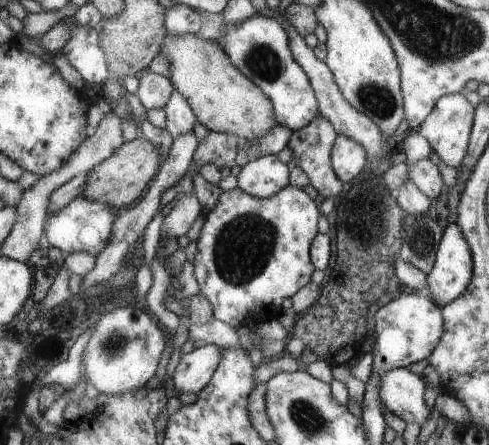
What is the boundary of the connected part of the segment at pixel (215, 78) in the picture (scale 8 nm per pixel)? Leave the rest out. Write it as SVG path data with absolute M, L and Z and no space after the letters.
M165 32L160 54L168 58L166 64L173 90L187 100L195 120L208 131L252 140L264 137L277 124L271 100L242 71L235 68L227 52L215 39L198 38L195 33Z

